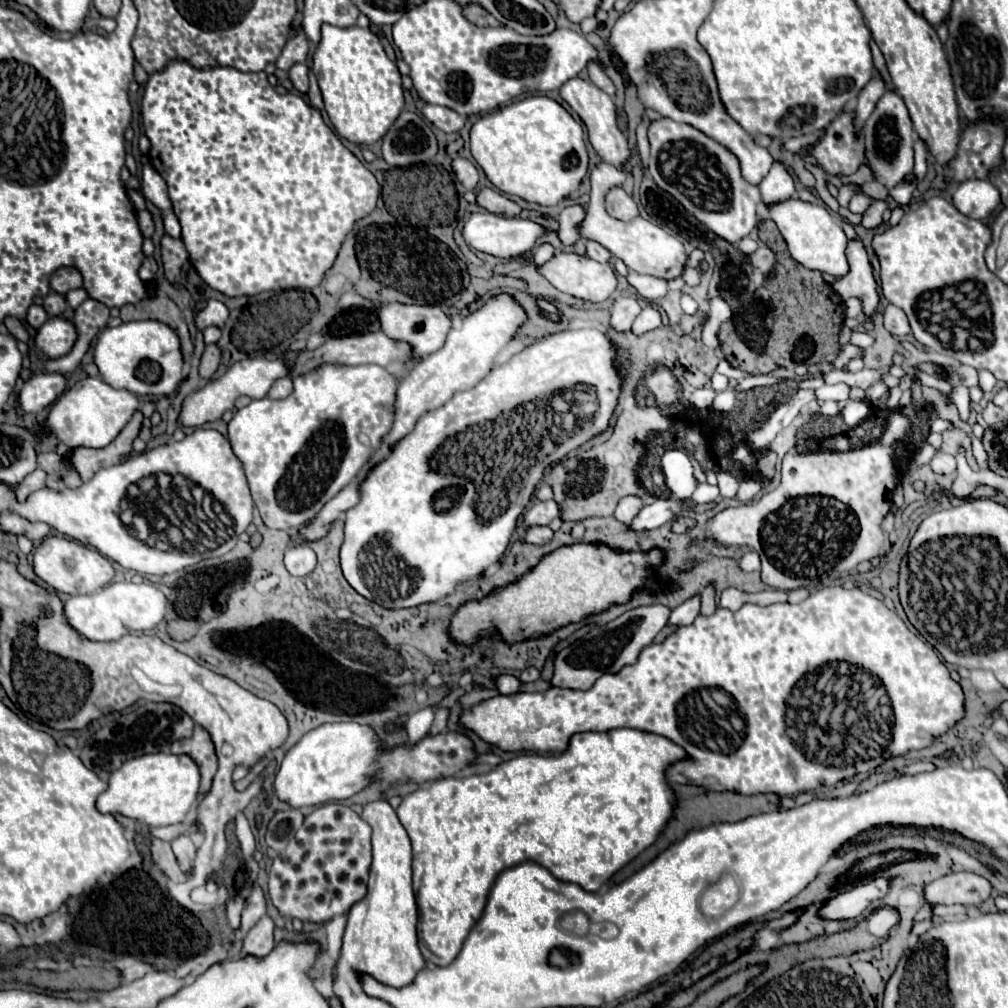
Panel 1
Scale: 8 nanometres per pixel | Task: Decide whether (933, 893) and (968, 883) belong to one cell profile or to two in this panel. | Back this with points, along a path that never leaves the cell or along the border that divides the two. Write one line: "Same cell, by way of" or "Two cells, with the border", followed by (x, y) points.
Same cell, by way of (950, 891)

